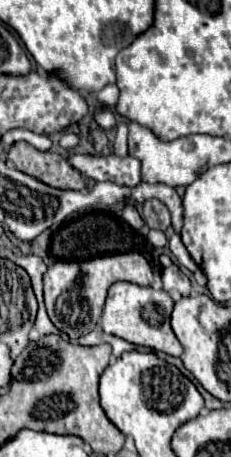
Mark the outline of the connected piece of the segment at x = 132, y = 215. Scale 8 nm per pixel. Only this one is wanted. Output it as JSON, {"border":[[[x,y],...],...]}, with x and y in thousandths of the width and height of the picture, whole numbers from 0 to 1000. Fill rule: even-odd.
{"border":[[[541,444],[524,475],[532,475],[576,501],[610,501],[610,497],[619,497],[619,479],[610,479],[610,470],[602,470],[602,462],[584,457],[576,444]]]}

